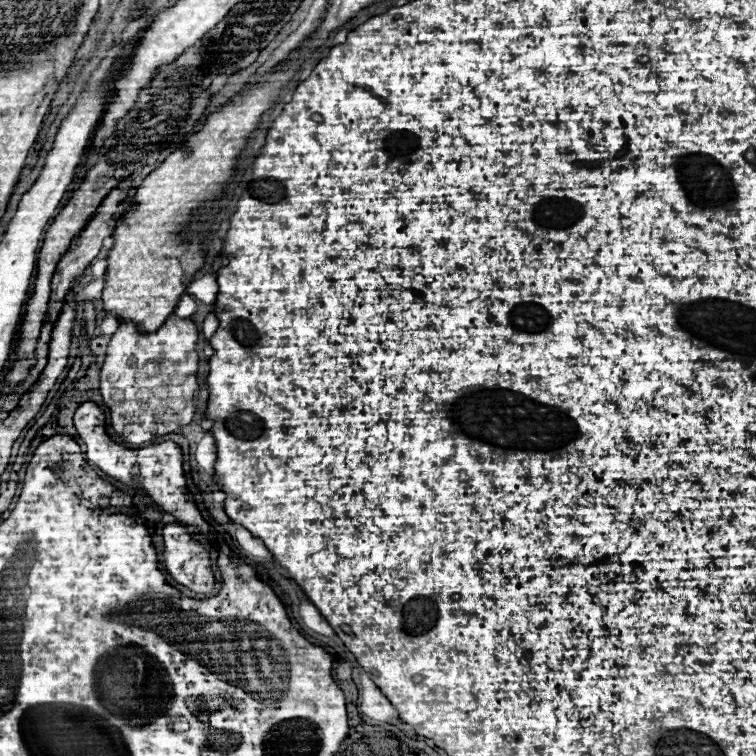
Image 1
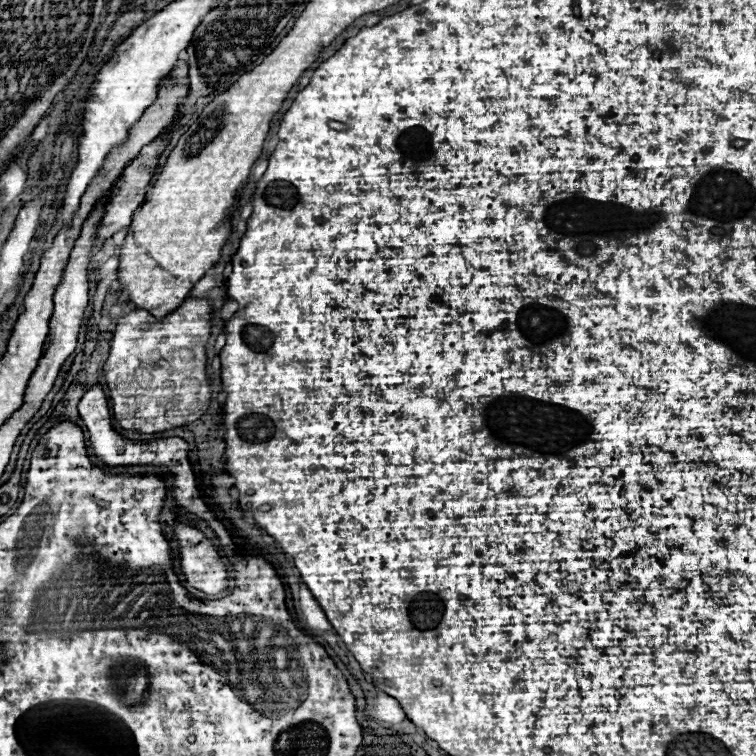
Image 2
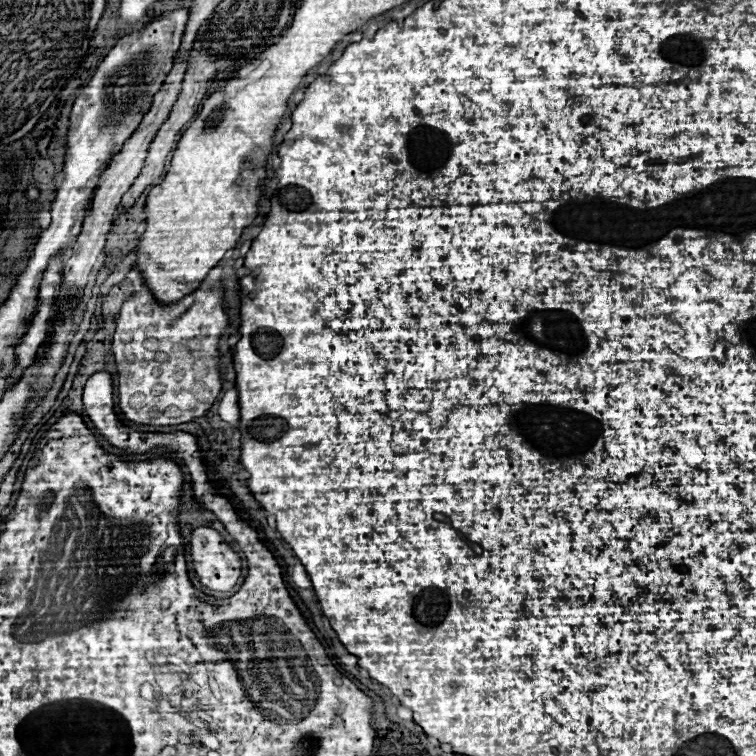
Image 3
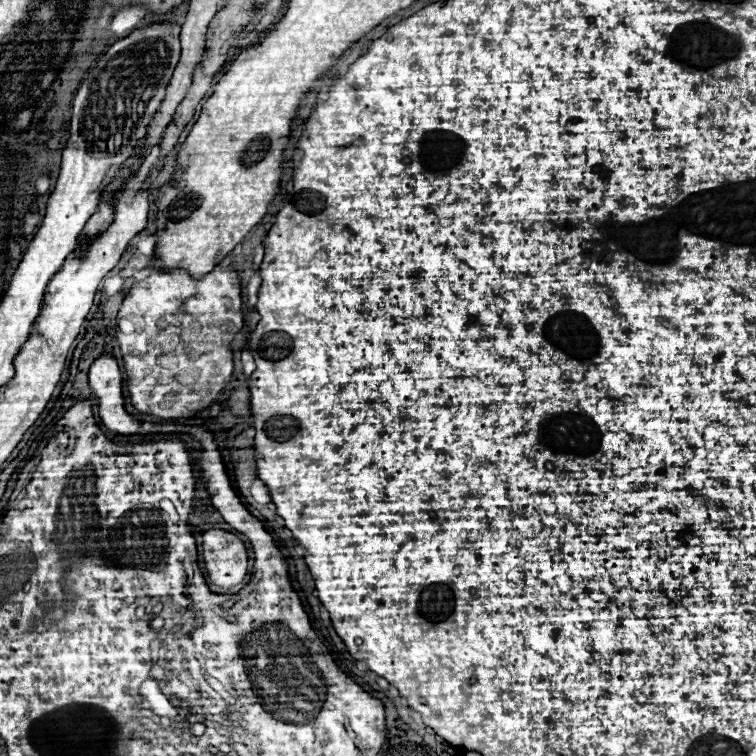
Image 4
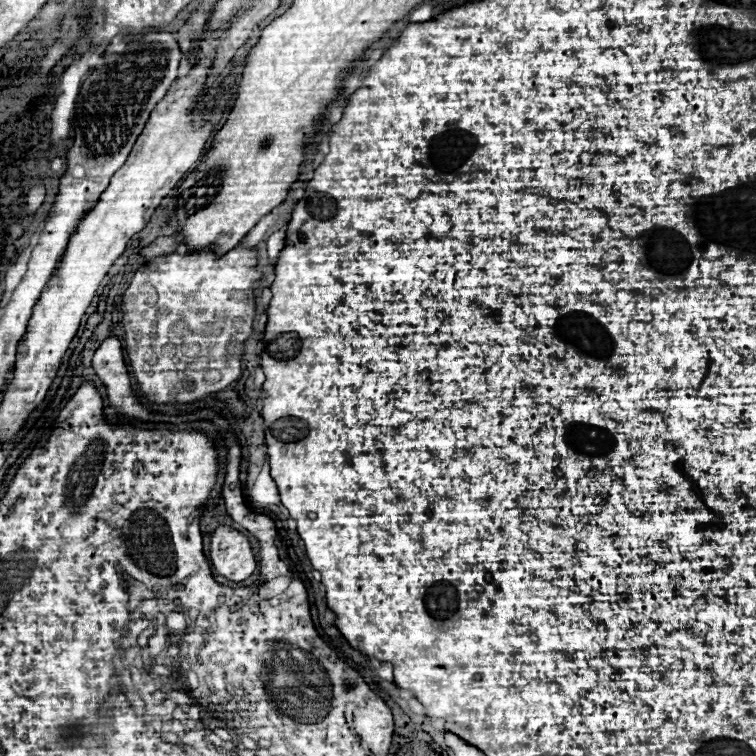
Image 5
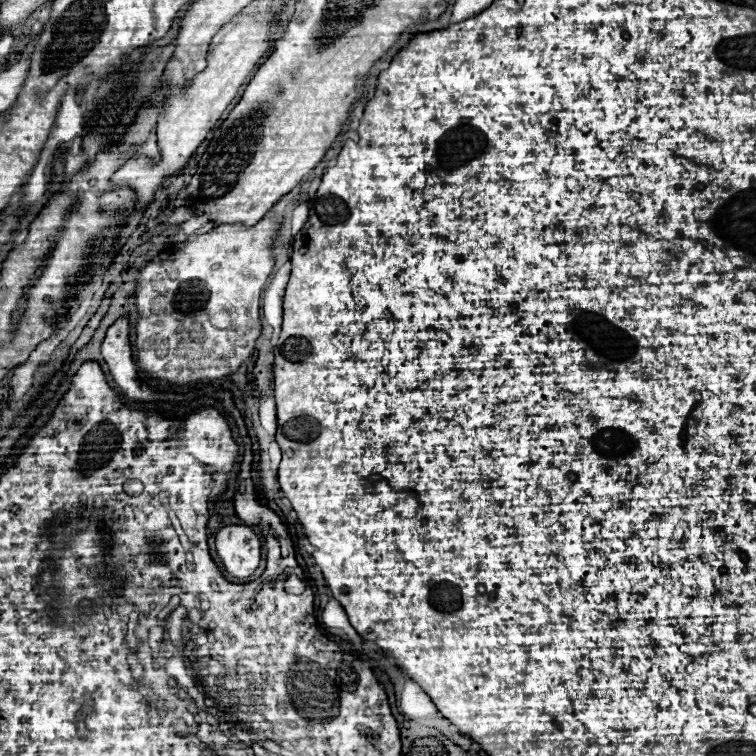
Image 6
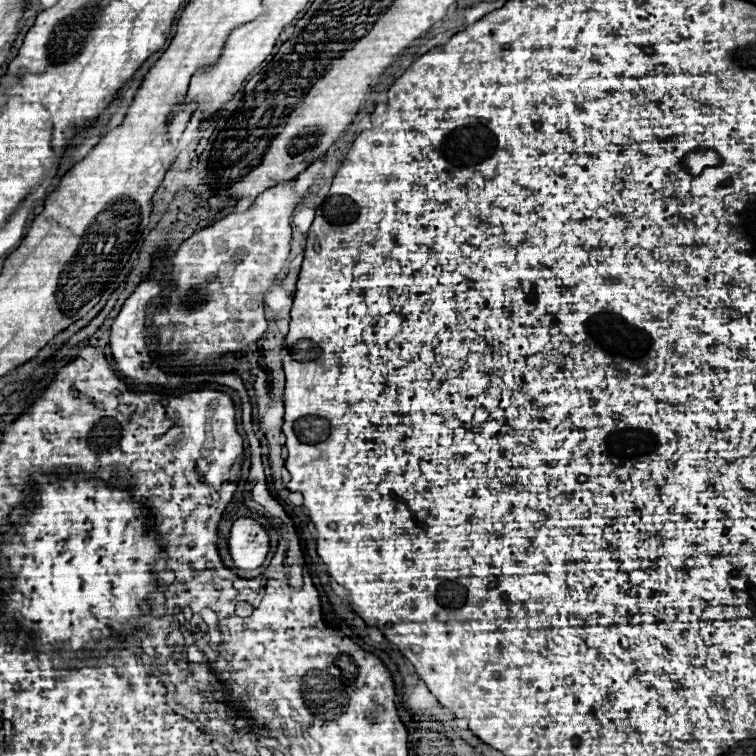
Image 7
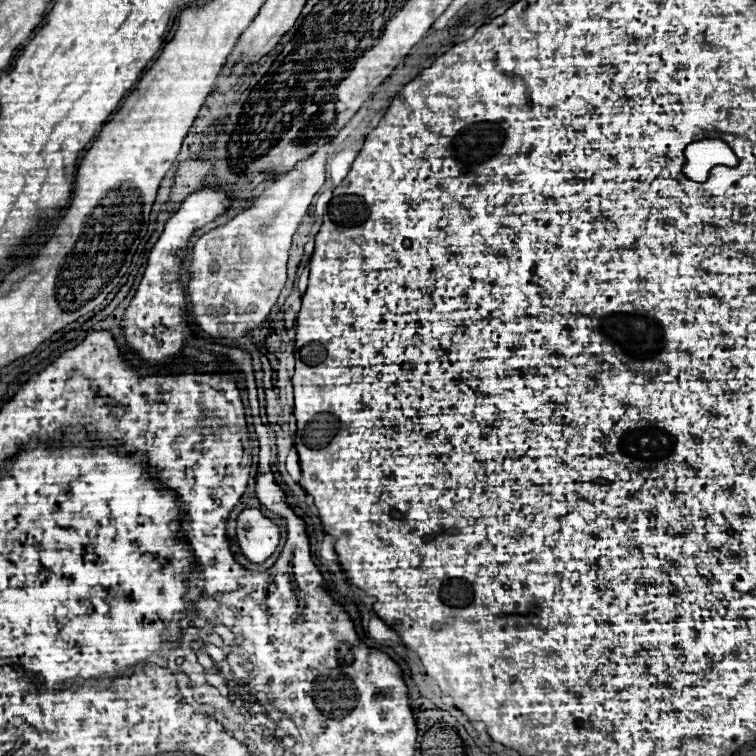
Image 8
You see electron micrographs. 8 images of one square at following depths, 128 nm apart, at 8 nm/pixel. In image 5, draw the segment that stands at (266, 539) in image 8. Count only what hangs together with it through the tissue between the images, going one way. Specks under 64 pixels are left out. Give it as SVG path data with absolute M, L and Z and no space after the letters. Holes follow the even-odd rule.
M218 526L210 538L210 562L214 570L234 582L246 580L256 570L250 540L230 526Z

